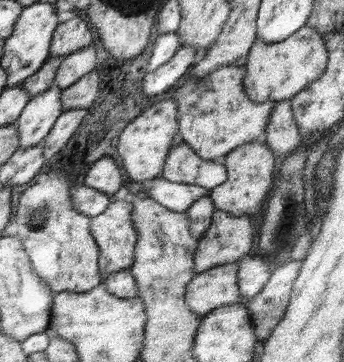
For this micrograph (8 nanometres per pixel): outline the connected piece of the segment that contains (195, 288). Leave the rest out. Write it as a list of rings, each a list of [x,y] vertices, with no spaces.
[[[238,263],[223,264],[207,272],[199,272],[187,284],[185,303],[201,316],[229,304],[241,304],[237,284]]]

